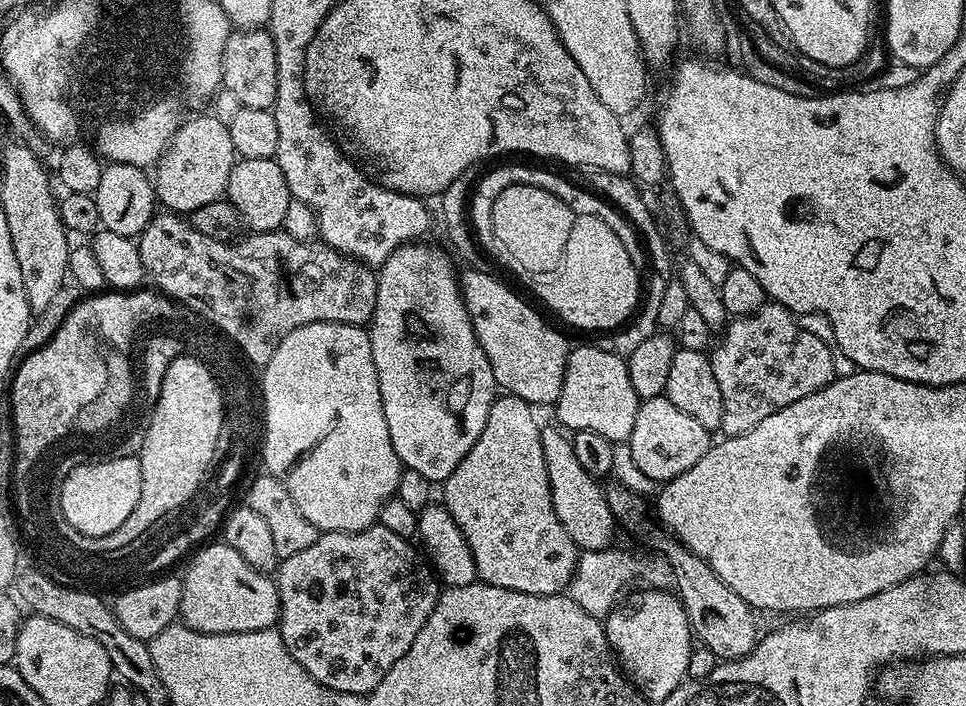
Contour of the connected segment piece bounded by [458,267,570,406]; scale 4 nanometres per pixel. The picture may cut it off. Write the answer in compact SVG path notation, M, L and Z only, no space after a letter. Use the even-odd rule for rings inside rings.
M465 267L463 271L458 276L460 295L464 298L464 306L474 326L474 334L490 362L490 370L494 370L497 389L503 390L507 395L522 398L533 406L555 405L562 394L562 378L566 374L570 351L567 338L558 329L551 328L518 293L511 292L498 277L491 276L488 270Z

